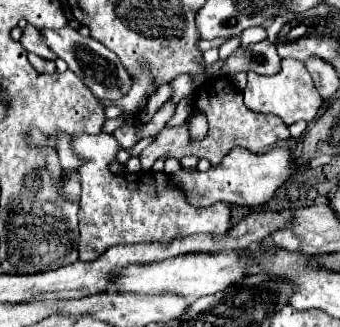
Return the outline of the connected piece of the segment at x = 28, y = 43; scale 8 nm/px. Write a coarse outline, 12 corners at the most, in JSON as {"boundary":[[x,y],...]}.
{"boundary":[[33,26],[23,30],[21,44],[27,52],[55,60],[45,46],[39,30]]}

